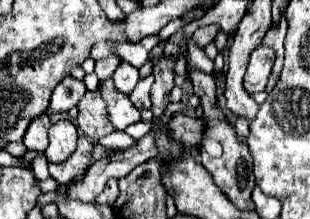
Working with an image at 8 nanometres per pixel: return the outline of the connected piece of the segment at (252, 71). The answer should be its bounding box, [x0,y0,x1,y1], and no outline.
[245,46,275,92]

